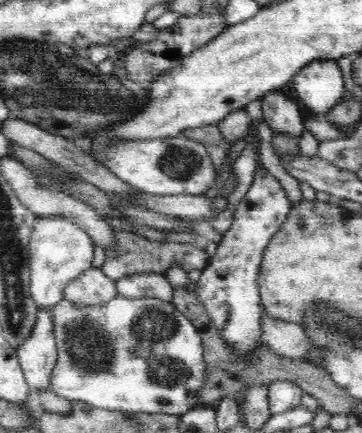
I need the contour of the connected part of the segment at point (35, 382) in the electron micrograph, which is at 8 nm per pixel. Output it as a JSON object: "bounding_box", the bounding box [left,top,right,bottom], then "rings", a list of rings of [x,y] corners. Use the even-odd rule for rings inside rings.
{"bounding_box":[16,308,57,391],"rings":[[[37,308],[33,332],[16,350],[28,386],[49,391],[49,378],[57,362],[52,313]]]}

